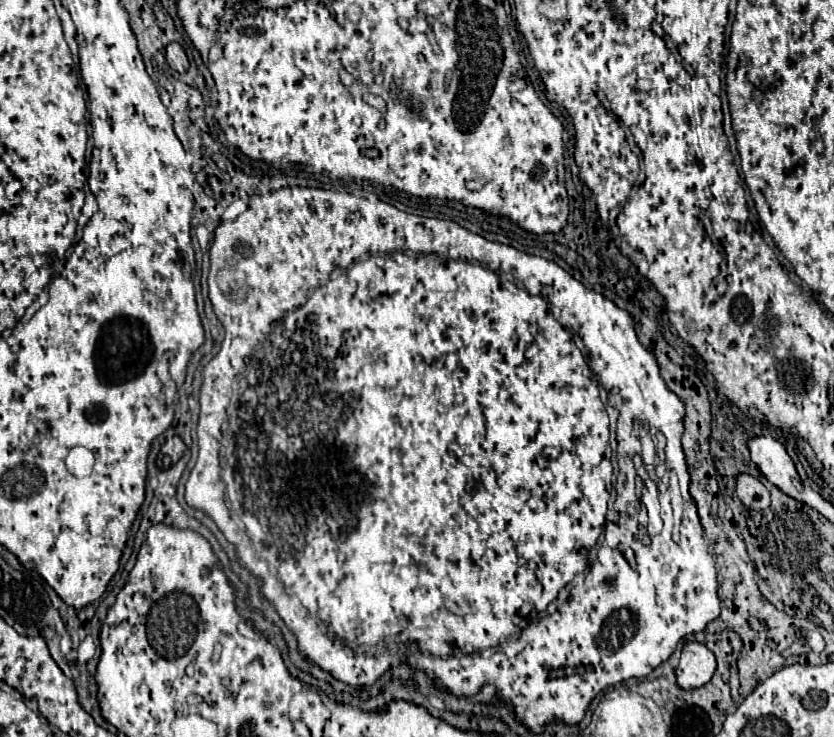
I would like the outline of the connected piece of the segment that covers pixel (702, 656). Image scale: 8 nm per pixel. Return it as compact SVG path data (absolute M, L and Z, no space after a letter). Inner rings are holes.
M685 643L677 667L677 685L681 689L697 689L711 681L715 673L715 655L701 643Z

